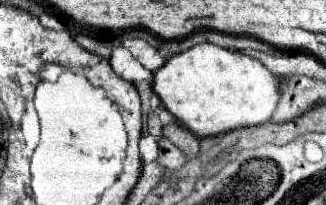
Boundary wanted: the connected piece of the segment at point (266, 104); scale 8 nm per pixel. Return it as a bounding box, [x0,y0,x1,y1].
[153,43,279,137]

